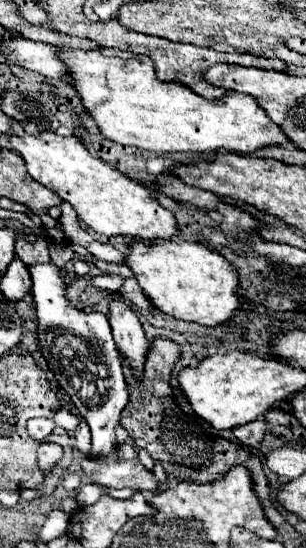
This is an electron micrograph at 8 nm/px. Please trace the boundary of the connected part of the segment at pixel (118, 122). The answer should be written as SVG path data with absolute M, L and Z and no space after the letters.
M63 49L61 59L65 61L71 77L73 87L79 91L79 97L85 105L85 109L93 115L97 121L103 137L121 143L139 147L153 153L197 153L201 157L217 153L219 149L231 151L231 153L255 153L261 149L261 145L281 145L283 141L289 141L273 121L269 121L269 115L257 105L257 101L245 93L229 91L221 99L205 99L197 93L193 93L187 85L177 85L177 81L159 81L155 75L155 65L151 57L145 55L133 55L129 51L119 49L99 49L99 51L83 51L83 49Z

